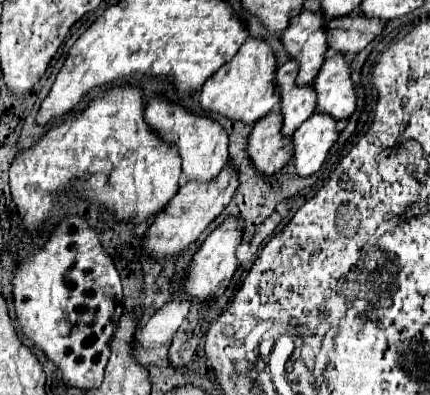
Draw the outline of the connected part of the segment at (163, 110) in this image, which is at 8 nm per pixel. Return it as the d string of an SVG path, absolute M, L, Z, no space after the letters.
M154 99L148 103L144 111L144 121L160 141L178 149L178 155L182 159L182 175L186 181L212 183L224 169L228 161L228 135L224 127L216 121L188 113L182 105L168 103L162 99Z

